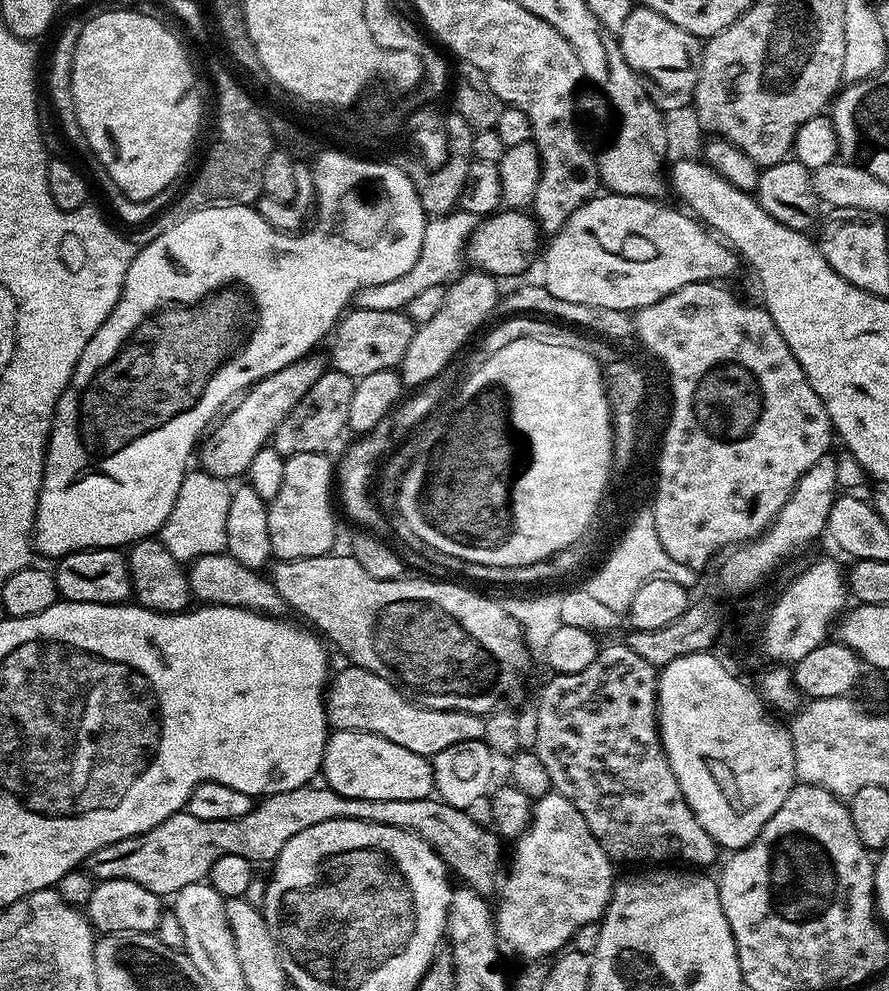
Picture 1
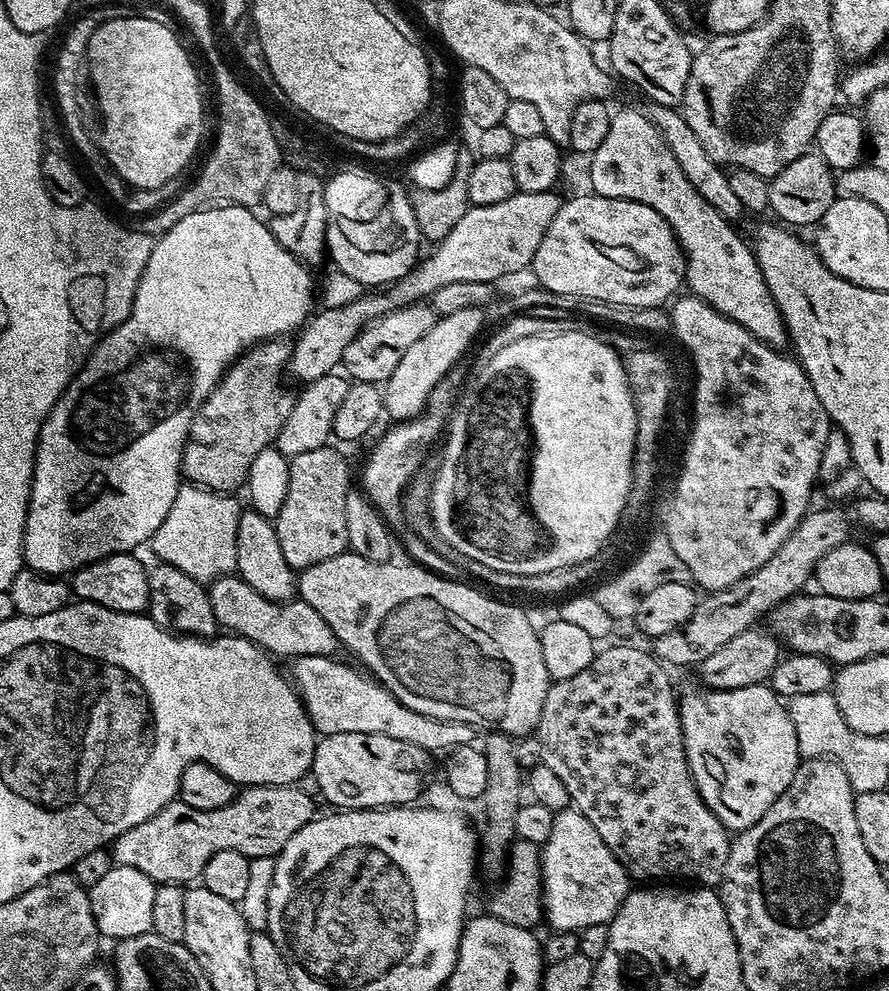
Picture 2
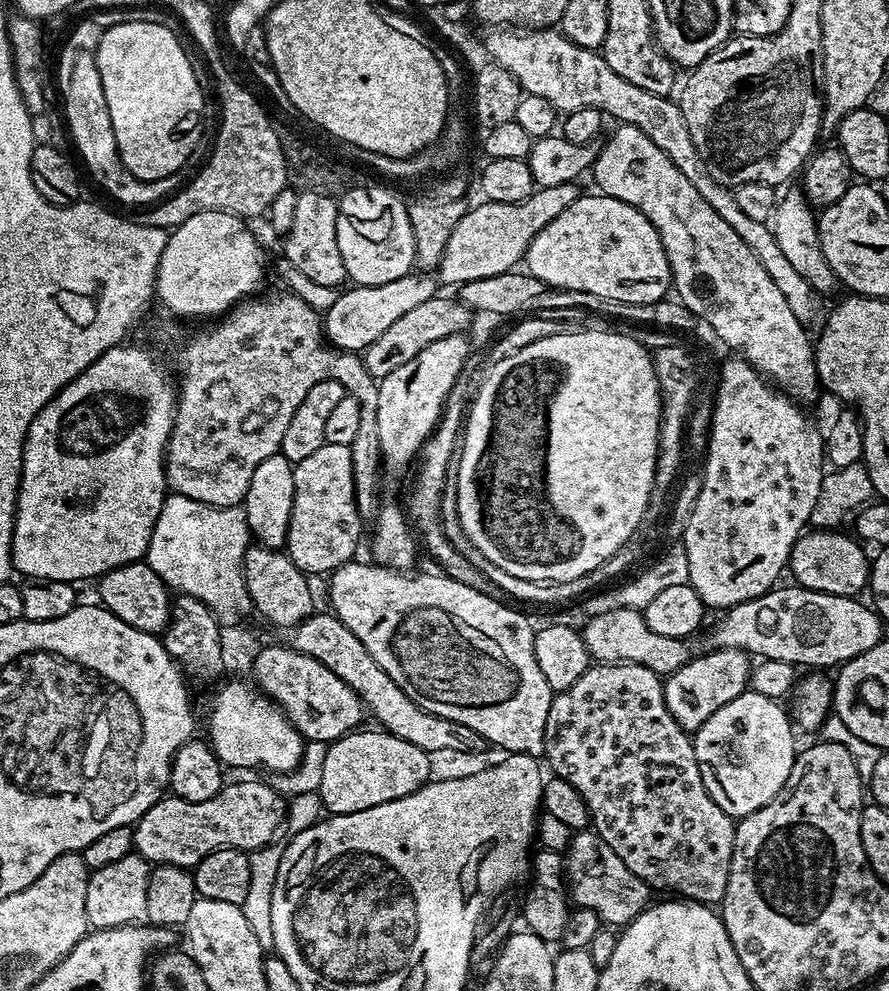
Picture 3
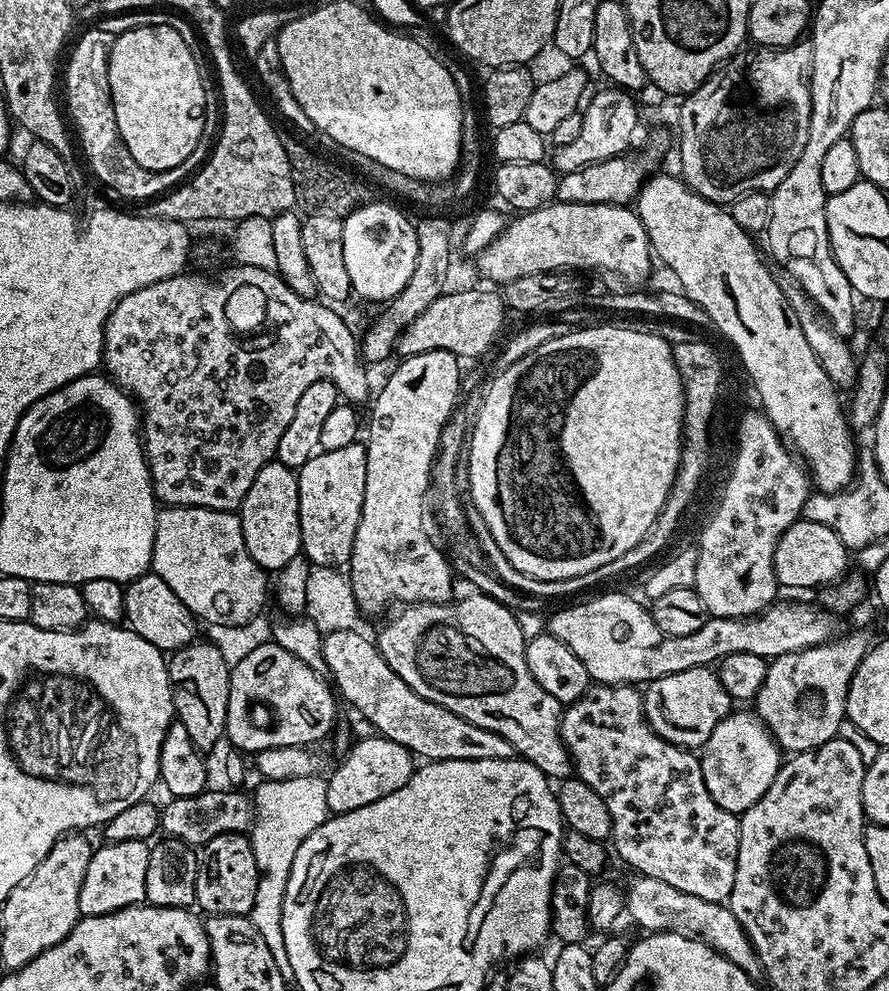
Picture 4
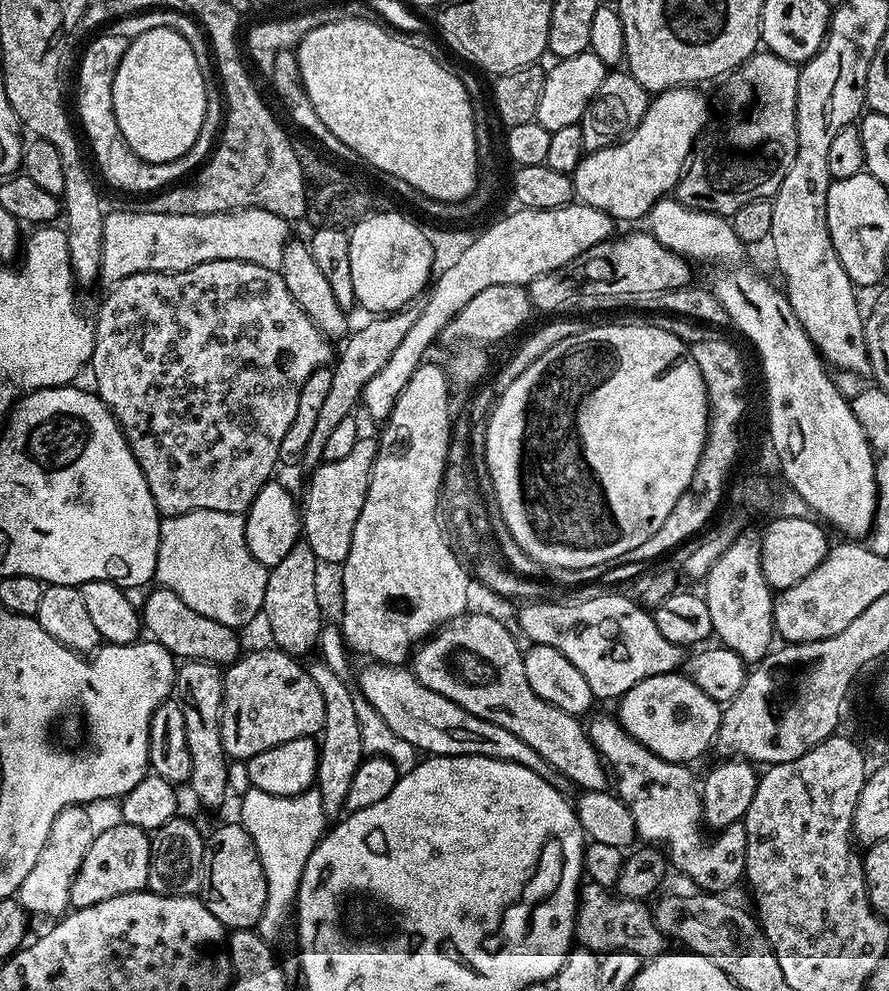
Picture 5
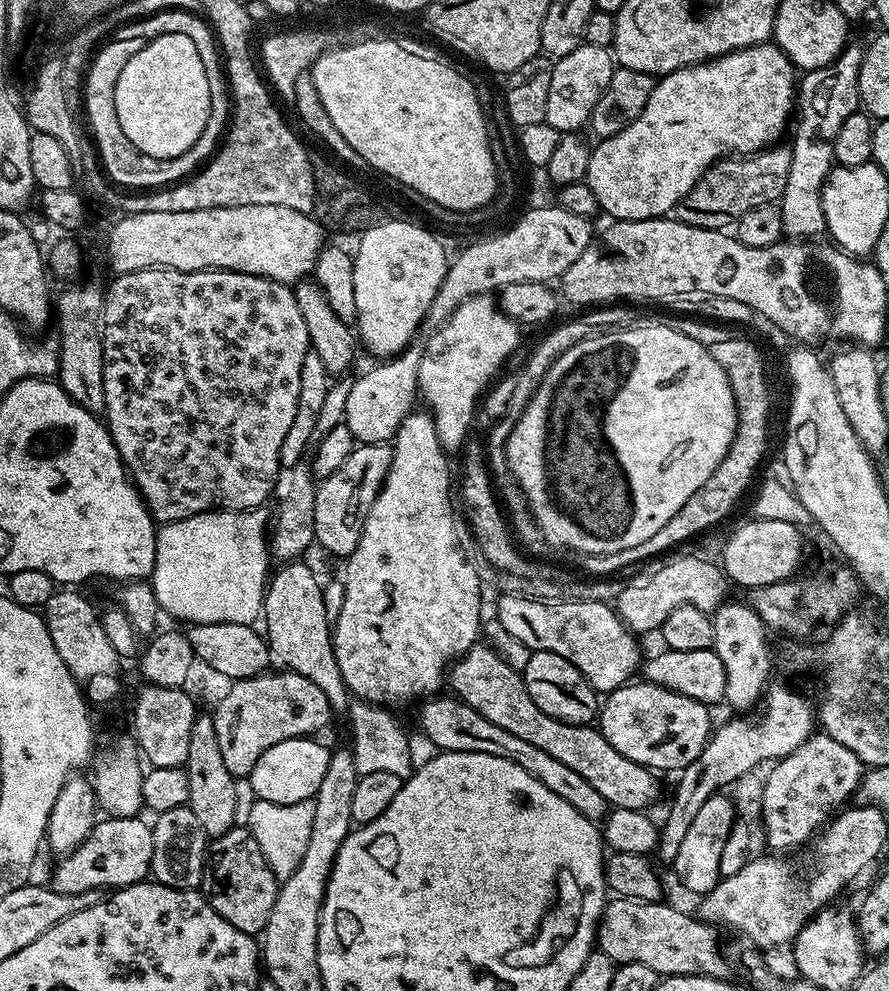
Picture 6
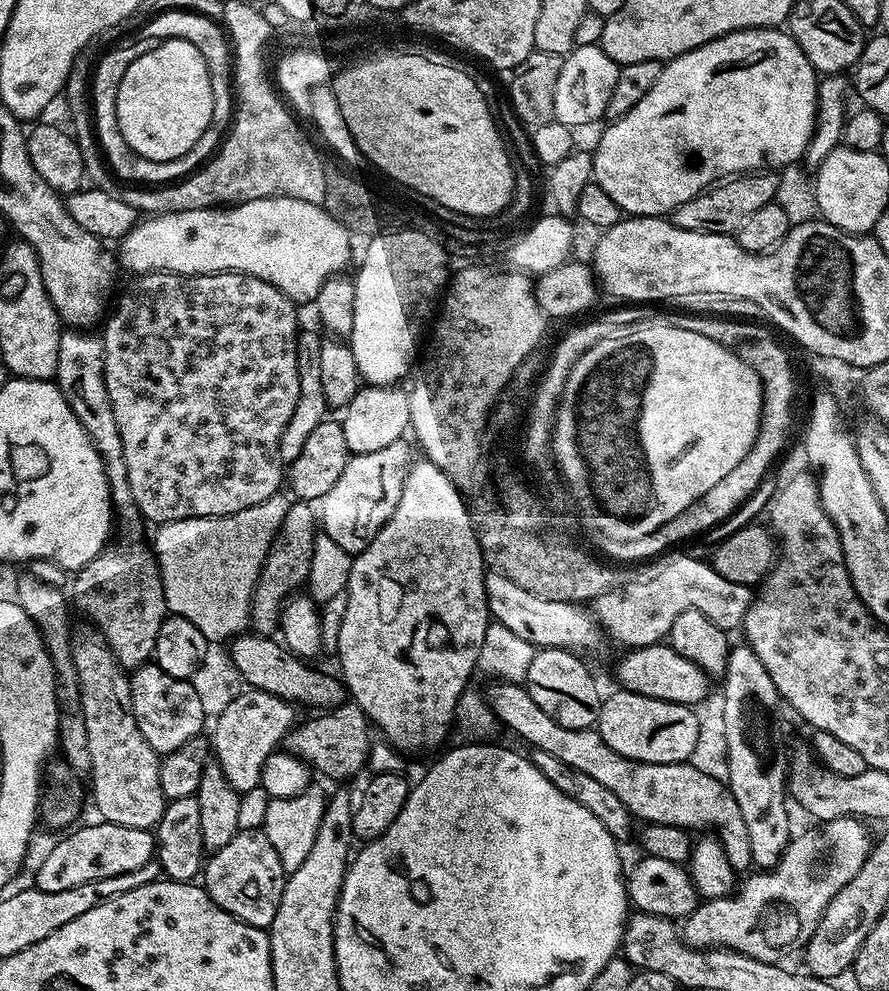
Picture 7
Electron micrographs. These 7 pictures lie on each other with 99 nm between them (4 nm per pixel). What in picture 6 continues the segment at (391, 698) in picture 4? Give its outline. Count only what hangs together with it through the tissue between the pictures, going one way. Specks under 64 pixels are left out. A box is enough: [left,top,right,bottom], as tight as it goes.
[420,695,606,822]

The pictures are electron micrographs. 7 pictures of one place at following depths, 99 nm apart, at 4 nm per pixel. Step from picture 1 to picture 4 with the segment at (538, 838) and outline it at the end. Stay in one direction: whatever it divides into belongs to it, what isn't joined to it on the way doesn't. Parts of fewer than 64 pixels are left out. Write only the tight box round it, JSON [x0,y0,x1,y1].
[626,875,757,974]

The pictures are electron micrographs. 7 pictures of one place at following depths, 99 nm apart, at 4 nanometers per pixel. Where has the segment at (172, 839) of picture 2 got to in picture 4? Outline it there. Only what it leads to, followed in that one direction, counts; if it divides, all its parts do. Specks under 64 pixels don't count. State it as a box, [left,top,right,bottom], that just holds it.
[159,790,253,846]

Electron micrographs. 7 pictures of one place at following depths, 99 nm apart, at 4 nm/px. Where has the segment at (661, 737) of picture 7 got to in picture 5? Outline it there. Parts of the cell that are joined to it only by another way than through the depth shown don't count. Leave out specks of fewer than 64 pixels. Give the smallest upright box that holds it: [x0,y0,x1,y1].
[619,671,721,765]

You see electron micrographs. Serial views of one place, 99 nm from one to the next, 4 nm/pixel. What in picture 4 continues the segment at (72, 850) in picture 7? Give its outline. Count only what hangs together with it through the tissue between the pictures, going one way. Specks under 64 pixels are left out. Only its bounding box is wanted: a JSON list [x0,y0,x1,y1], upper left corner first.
[78,840,149,917]

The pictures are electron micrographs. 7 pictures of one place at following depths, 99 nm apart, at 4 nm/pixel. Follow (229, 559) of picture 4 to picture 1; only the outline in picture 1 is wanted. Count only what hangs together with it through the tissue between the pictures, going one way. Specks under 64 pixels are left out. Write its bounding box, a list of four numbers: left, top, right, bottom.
[158,470,233,562]

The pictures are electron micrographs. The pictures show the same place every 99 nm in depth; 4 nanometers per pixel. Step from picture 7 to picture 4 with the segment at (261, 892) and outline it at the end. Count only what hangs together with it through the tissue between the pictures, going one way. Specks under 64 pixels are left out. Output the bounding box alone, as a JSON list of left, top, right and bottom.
[196,834,259,916]

